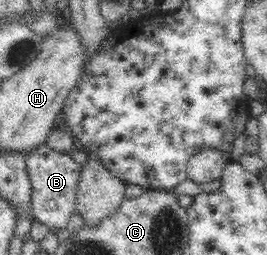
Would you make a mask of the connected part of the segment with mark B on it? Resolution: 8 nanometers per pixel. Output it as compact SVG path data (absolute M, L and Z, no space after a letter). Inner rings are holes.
M46 143L27 153L26 172L32 189L31 207L34 220L49 226L52 231L60 232L66 228L70 214L77 210L77 184L82 168L83 165L76 162L70 154L58 152Z

